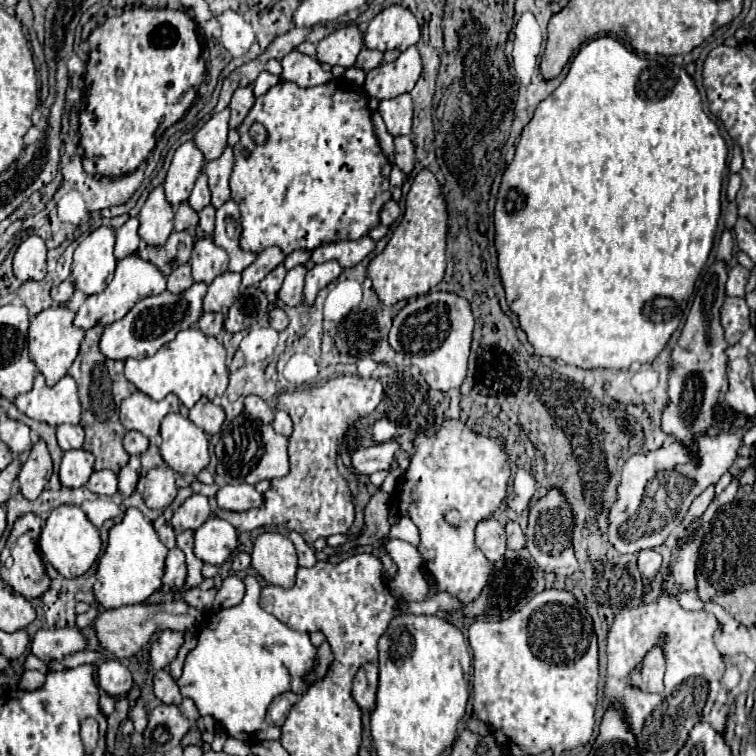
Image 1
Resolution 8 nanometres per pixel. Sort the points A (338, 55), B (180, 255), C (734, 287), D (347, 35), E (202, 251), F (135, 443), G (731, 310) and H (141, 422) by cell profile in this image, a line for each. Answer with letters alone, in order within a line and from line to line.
A D
B
C
E
F
G
H

